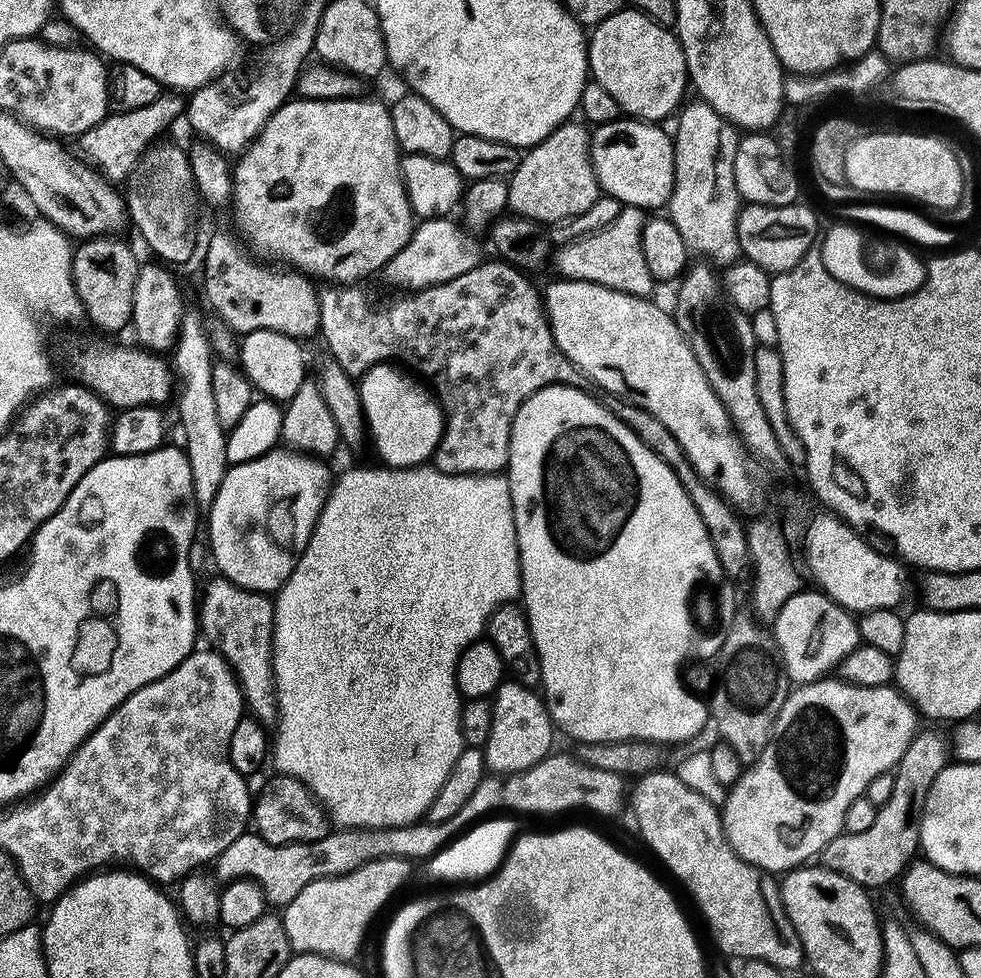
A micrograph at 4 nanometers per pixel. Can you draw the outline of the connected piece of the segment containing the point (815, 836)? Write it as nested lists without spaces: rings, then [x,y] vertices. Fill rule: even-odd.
[[[821,678],[815,680],[813,684],[802,684],[793,687],[785,698],[785,704],[778,713],[772,726],[770,743],[762,750],[760,756],[750,766],[745,767],[741,772],[738,782],[727,789],[722,805],[722,817],[725,837],[729,840],[730,846],[747,863],[753,864],[761,871],[771,874],[783,874],[791,872],[793,868],[798,868],[809,863],[811,856],[819,857],[824,851],[824,847],[836,836],[844,831],[844,818],[846,809],[850,802],[854,802],[859,796],[864,795],[866,786],[878,778],[878,774],[892,772],[897,762],[906,754],[906,746],[910,746],[913,736],[918,731],[918,713],[903,692],[895,686],[885,686],[883,688],[867,688],[857,684],[849,684],[846,680],[839,678]]]

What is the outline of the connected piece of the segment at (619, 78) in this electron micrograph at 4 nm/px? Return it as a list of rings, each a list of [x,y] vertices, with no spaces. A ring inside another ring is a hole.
[[[625,6],[619,12],[610,14],[610,18],[606,18],[601,24],[595,25],[587,37],[587,42],[588,71],[591,79],[597,80],[614,97],[614,102],[618,102],[620,111],[625,117],[645,122],[664,122],[672,111],[673,115],[681,107],[685,99],[684,87],[687,89],[690,81],[684,51],[675,31],[654,22],[635,8]]]

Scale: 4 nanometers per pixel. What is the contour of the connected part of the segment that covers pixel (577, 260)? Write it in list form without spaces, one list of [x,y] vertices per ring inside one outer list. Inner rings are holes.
[[[621,207],[613,221],[596,232],[573,239],[565,248],[557,247],[554,264],[561,277],[570,280],[589,280],[631,296],[651,297],[654,281],[646,270],[646,257],[642,254],[642,230],[646,219],[645,209]]]

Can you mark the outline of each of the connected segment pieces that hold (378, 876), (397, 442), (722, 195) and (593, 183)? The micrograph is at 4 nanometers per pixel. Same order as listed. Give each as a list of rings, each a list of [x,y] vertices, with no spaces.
[[[382,858],[354,870],[350,874],[342,874],[325,880],[315,880],[294,898],[294,902],[283,905],[282,919],[286,938],[290,942],[293,953],[330,956],[334,960],[351,961],[352,955],[360,948],[364,935],[368,932],[368,923],[384,908],[384,903],[403,886],[412,872],[413,865],[402,858]]]
[[[392,362],[374,365],[363,375],[358,387],[367,435],[384,459],[381,461],[390,468],[427,465],[444,437],[444,410],[435,395],[411,371]]]
[[[695,102],[685,103],[679,109],[680,121],[676,124],[672,149],[674,150],[674,190],[666,205],[668,219],[678,226],[682,242],[686,242],[689,253],[698,255],[716,266],[727,266],[741,259],[742,253],[738,242],[738,214],[742,201],[734,182],[734,158],[742,139],[736,125],[731,124],[725,116],[718,114],[709,104]]]
[[[565,122],[557,126],[542,142],[532,145],[521,155],[520,165],[508,180],[508,208],[545,226],[560,220],[584,215],[602,195],[592,165],[592,138],[583,123]]]

